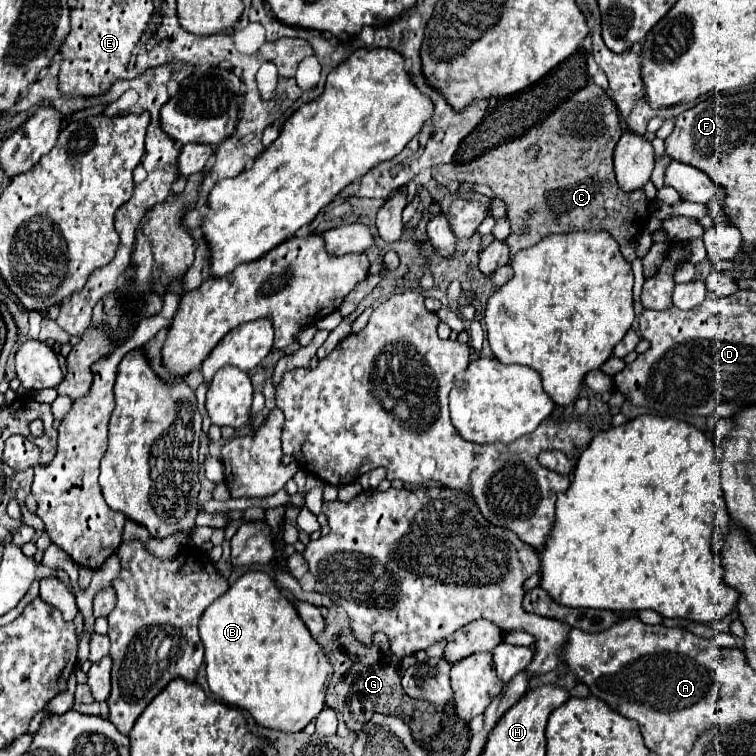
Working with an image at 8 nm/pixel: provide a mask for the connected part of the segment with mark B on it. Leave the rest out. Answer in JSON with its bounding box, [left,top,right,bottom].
[200,572,332,732]

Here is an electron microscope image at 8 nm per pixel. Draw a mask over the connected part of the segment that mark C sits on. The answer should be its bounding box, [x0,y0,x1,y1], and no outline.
[432,82,654,262]

